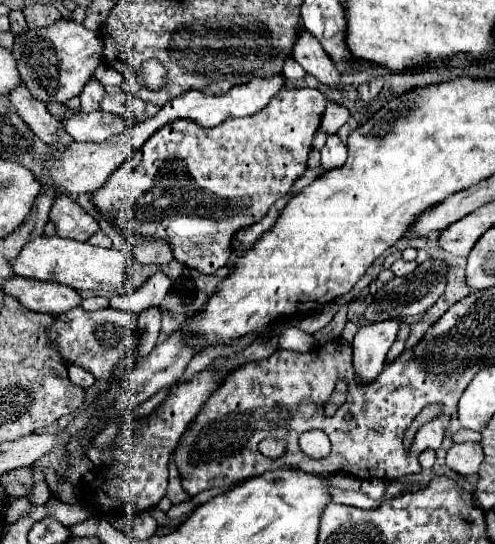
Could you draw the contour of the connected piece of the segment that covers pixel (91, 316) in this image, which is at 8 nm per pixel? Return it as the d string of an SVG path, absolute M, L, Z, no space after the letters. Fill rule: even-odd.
M81 307L71 309L55 319L55 325L49 329L51 341L59 349L61 357L69 365L79 365L95 375L97 381L111 383L111 375L115 365L119 367L121 361L139 345L141 333L137 329L137 317L125 311L107 307L99 311L85 311ZM133 327L133 331L129 331Z

